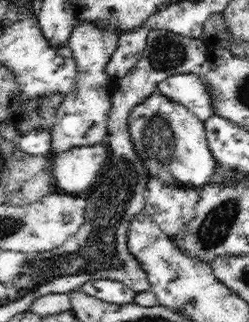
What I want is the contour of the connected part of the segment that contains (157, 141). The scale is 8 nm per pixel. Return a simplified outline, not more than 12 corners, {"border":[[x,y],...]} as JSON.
{"border":[[167,95],[129,130],[149,178],[203,188],[219,165],[203,121]]}

